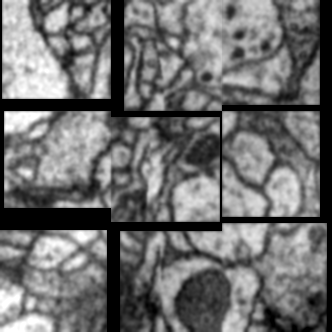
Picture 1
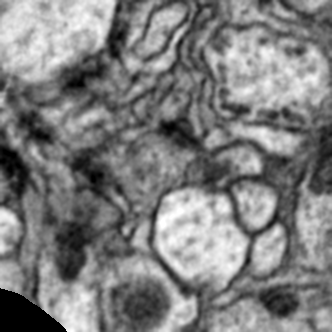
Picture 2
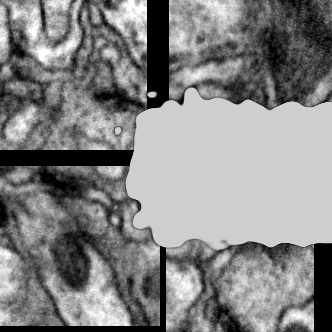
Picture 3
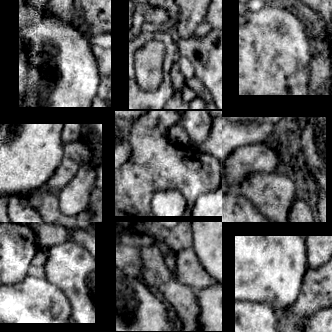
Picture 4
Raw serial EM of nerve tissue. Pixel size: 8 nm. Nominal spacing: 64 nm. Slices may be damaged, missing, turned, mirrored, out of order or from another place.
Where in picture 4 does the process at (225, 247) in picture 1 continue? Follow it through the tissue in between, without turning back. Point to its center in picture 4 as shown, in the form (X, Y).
(249, 256)

